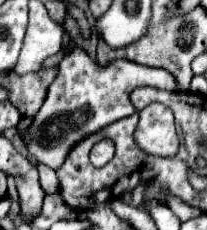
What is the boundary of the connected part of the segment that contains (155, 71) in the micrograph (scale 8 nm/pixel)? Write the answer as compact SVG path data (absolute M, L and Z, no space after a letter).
M76 46L60 62L60 72L50 84L42 108L34 116L32 124L20 134L28 158L36 164L46 164L52 170L58 170L66 162L66 156L70 154L70 148L74 148L74 144L106 128L108 124L134 114L134 106L130 104L130 92L138 86L154 86L168 92L176 90L172 74L162 68L146 68L120 58L102 66L92 60L88 52Z

